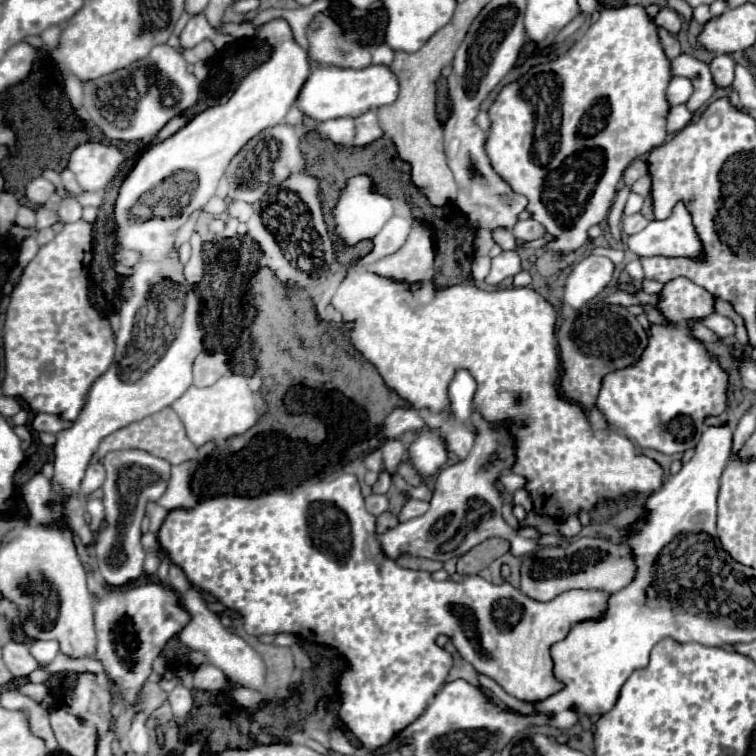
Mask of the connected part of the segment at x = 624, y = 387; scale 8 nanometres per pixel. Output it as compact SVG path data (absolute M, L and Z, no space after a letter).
M686 278L672 280L662 288L658 310L670 320L670 326L652 326L650 344L642 360L634 368L606 376L598 396L598 410L620 434L634 440L640 448L652 448L662 454L682 454L696 448L704 418L726 410L728 374L688 332L690 320L714 312L710 292Z

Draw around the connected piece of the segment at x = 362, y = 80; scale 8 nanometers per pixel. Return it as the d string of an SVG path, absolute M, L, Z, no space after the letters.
M320 66L312 70L306 84L302 86L296 106L312 120L324 122L332 118L344 118L344 116L360 116L362 112L368 112L370 108L378 108L382 104L392 104L398 96L398 80L394 80L394 74L388 66L370 66L362 72L346 70L346 68L330 68Z

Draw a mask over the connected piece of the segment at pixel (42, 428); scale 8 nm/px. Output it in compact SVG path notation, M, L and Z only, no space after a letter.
M36 414L30 426L36 432L50 432L50 434L54 434L54 432L60 432L62 428L68 428L70 422L58 420L58 416L52 416L52 414Z

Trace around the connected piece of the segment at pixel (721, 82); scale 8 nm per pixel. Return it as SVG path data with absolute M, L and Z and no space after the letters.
M722 54L722 56L716 56L712 60L710 72L712 72L716 88L728 88L728 86L732 86L734 66L736 66L736 62L734 62L734 58L730 54Z

